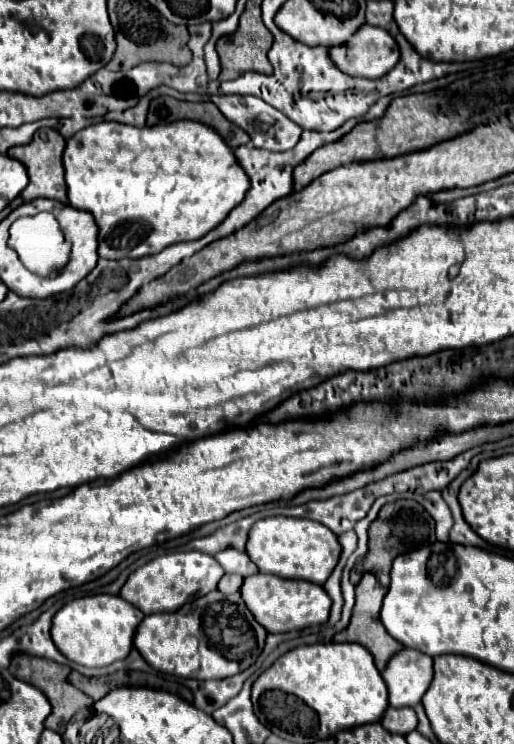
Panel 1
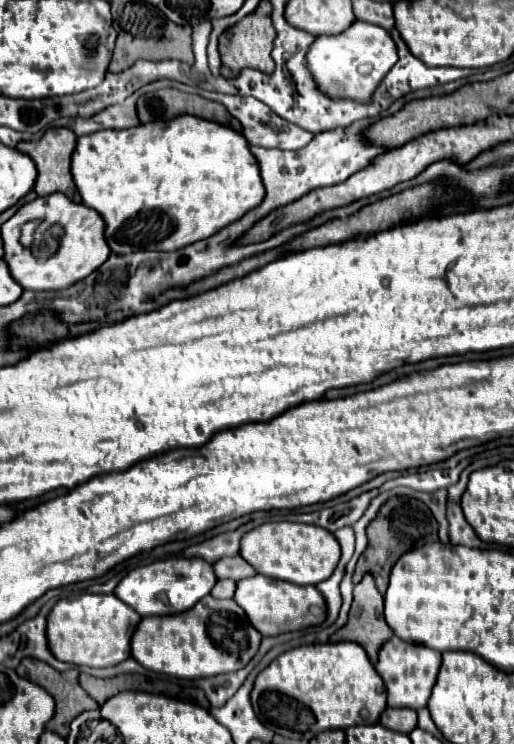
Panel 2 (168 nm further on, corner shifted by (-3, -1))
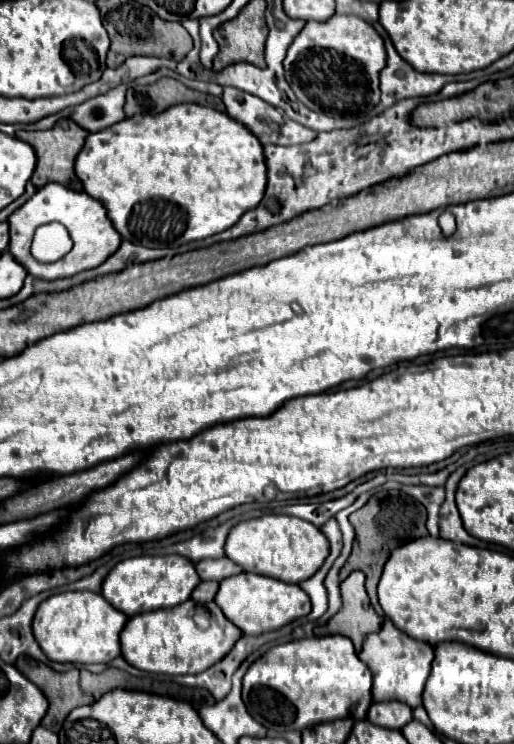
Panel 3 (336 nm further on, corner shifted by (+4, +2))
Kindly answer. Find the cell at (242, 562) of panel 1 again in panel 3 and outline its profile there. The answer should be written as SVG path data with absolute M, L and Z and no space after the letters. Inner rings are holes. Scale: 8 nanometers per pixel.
M215 558L215 560L201 560L195 564L195 570L199 574L201 580L213 580L213 582L221 582L229 576L235 576L241 572L241 566L235 564L229 558Z

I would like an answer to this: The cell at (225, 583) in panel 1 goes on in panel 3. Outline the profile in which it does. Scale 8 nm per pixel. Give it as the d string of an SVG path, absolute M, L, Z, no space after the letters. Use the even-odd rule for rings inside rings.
M199 582L199 586L191 592L191 600L195 600L197 604L207 604L215 598L219 584L217 582Z

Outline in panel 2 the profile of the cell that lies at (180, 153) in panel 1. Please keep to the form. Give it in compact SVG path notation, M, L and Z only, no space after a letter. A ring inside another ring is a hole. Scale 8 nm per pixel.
M178 115L164 123L106 129L78 137L72 153L72 177L82 203L102 215L108 247L116 255L182 249L214 235L264 199L260 169L248 149L248 141L230 127L196 119L194 115Z

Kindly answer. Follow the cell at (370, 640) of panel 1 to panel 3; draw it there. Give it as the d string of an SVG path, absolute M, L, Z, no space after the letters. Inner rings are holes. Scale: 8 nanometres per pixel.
M355 570L341 584L341 610L325 624L325 634L347 636L355 650L361 652L363 638L371 632L379 632L383 620L373 610L365 592L365 574Z

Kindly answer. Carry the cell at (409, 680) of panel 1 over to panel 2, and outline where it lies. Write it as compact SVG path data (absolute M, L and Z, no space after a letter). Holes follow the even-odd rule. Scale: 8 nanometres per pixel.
M396 637L388 643L384 643L384 647L380 649L378 663L376 663L376 671L380 673L380 677L386 683L388 707L412 707L412 709L426 707L426 701L428 701L430 691L438 677L440 663L442 663L440 653L436 653L424 645L404 643L402 639L396 639Z

